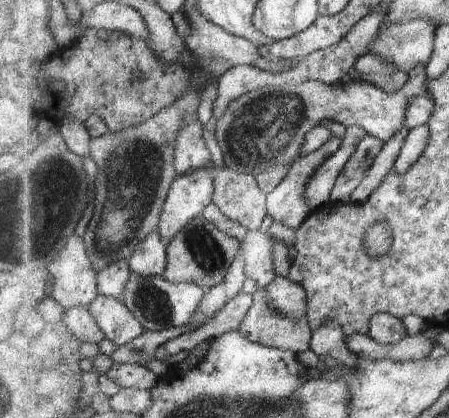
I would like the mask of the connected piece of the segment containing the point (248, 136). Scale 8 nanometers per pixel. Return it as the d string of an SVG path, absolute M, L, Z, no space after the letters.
M418 66L414 68L410 74L410 82L404 86L404 90L400 92L386 92L368 82L361 77L348 77L344 81L337 84L324 84L324 82L308 81L304 84L288 84L285 86L277 85L272 87L260 88L254 90L242 98L238 98L236 102L230 104L230 110L224 114L224 118L219 120L218 125L218 142L226 154L226 164L232 170L240 172L240 174L252 174L258 176L262 172L266 172L268 168L280 166L280 164L290 164L300 158L300 152L304 148L306 136L316 128L322 126L323 120L329 120L344 125L347 129L354 126L365 128L370 135L380 138L385 143L390 142L402 128L406 121L406 112L408 112L408 104L412 98L416 98L418 94L428 92L427 67Z

